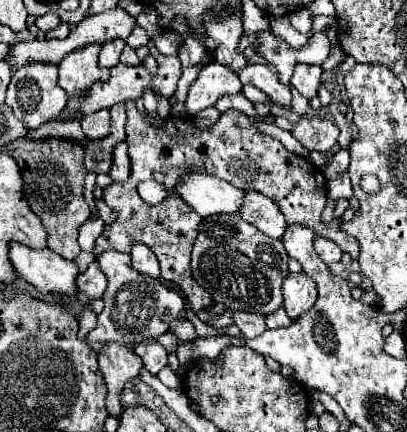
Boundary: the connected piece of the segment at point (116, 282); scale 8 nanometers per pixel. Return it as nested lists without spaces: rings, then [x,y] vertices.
[[[105,252],[97,258],[101,270],[105,272],[109,284],[103,294],[105,308],[97,316],[97,328],[87,334],[87,342],[121,342],[121,344],[139,344],[143,340],[159,338],[163,332],[167,332],[169,324],[181,314],[185,300],[163,286],[159,280],[153,280],[151,276],[139,274],[131,266],[131,256],[123,252]]]

